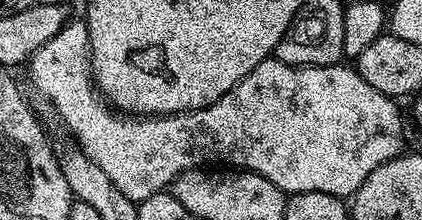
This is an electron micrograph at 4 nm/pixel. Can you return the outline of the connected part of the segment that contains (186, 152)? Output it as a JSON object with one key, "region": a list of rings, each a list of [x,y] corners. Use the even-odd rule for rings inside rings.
{"region":[[[77,17],[77,19],[70,18],[65,22],[63,27],[29,58],[27,70],[29,70],[30,85],[53,106],[54,113],[65,122],[66,129],[77,138],[76,146],[80,151],[91,161],[95,161],[95,165],[99,165],[99,169],[103,169],[103,173],[107,173],[107,177],[111,177],[115,189],[119,189],[119,193],[123,193],[123,197],[132,199],[134,203],[139,204],[147,197],[166,190],[173,180],[179,178],[184,171],[196,171],[206,165],[221,165],[217,163],[225,162],[237,162],[233,164],[240,165],[244,170],[253,171],[257,175],[267,177],[267,181],[271,181],[271,185],[275,185],[280,191],[289,195],[331,193],[342,197],[353,196],[359,189],[359,185],[363,185],[363,181],[367,181],[367,177],[371,173],[375,173],[375,169],[379,169],[379,165],[383,165],[388,159],[396,159],[406,150],[405,119],[401,116],[400,109],[397,108],[398,100],[396,98],[379,93],[379,89],[375,89],[373,86],[367,85],[367,81],[363,81],[363,77],[356,69],[352,66],[345,66],[292,67],[275,57],[270,57],[264,59],[259,65],[255,65],[255,69],[251,69],[251,73],[247,73],[247,77],[240,79],[226,95],[219,97],[219,101],[215,101],[203,109],[181,111],[178,115],[130,115],[110,106],[101,92],[98,91],[96,83],[93,82],[93,56],[89,53],[89,24],[85,22],[84,18]]]}

